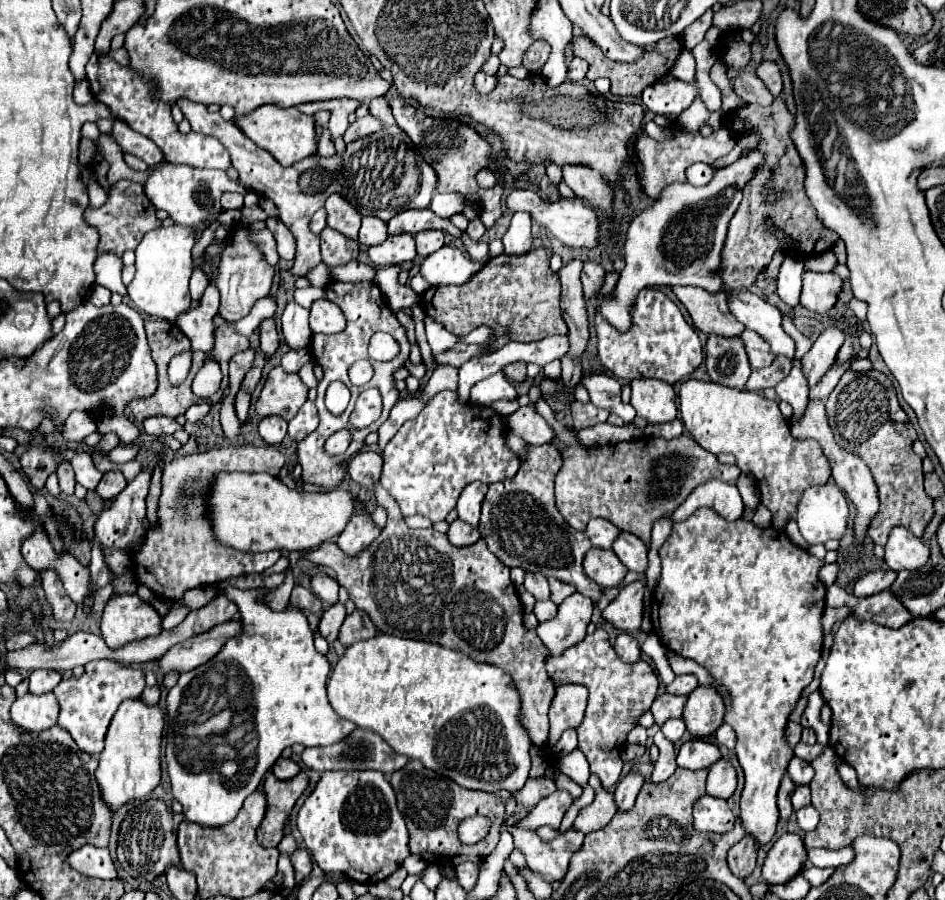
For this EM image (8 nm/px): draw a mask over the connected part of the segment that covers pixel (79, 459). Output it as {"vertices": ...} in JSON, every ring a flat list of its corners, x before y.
{"vertices":[[84,447,74,449,74,457,72,457,70,463,72,463,72,467,74,467,76,481,78,481,82,487,86,487,88,491,94,491,96,485,98,485,98,481,100,481,100,477,102,477,102,473,94,467,88,449,84,449]]}

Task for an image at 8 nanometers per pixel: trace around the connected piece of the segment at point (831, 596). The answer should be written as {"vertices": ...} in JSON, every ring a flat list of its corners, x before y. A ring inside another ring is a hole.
{"vertices":[[830,585,826,589,826,607,844,607,844,605,848,605,848,601,850,601,850,597,842,587]]}

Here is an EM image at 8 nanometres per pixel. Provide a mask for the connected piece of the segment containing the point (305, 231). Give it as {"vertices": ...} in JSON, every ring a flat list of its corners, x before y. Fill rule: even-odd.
{"vertices":[[180,99,176,105,182,109,184,117,190,121,194,131,216,137,226,147,226,151,230,153,230,159,232,159,232,167,236,167,240,173,240,183,244,183,250,191,258,193,260,197,268,197,274,201,274,205,280,211,282,221,290,227,290,231,296,237,296,259,294,259,292,273,308,275,308,271,312,271,322,261,318,237,314,233,310,233,310,217,314,211,324,207,324,203,332,195,332,191,338,189,338,177,342,177,342,165,346,165,346,161,350,161,350,157,354,157,354,153,364,153,364,149,360,149,358,143,350,143,350,145,346,145,348,149,344,155,336,153,330,159,312,155,312,157,298,161,292,169,284,169,270,153,266,153,264,149,254,145,254,141,250,141,242,133,242,129,238,129,236,119,224,121,218,113,206,111,206,105,192,103,188,99]]}

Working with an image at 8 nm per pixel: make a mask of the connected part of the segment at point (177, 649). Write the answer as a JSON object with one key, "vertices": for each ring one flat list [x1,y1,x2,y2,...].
{"vertices":[[228,621,222,625,216,625,214,629,200,633,188,641,182,641,178,645,174,645,172,649,168,649,158,661,158,669,162,675,168,675,172,671,176,673,184,673,184,671,192,671,198,665,204,665,208,659,212,659,222,645,236,635,240,629,238,621]]}

